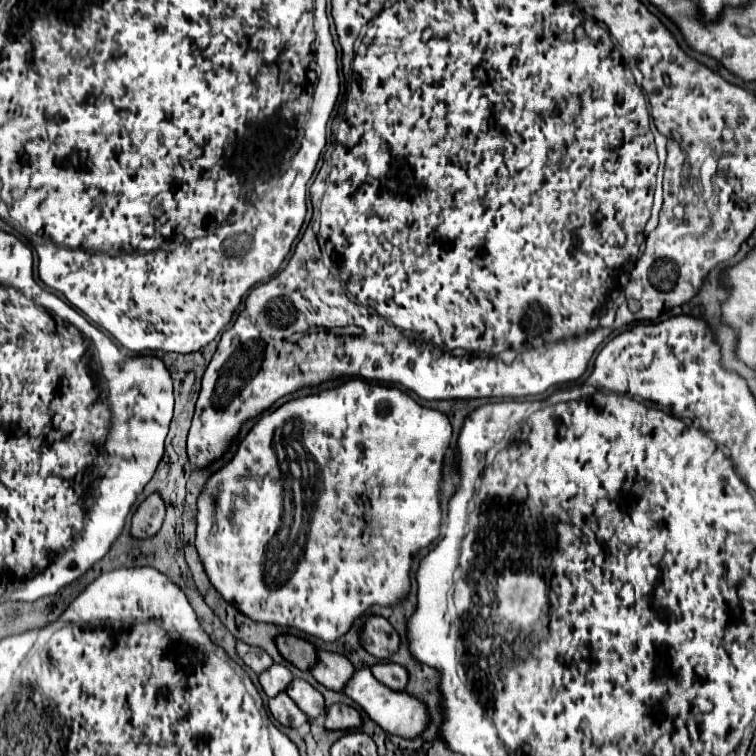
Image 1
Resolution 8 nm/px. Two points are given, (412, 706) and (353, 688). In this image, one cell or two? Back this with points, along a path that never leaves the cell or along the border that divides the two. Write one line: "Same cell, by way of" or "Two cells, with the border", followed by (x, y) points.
Same cell, by way of (406, 711), (373, 705)

